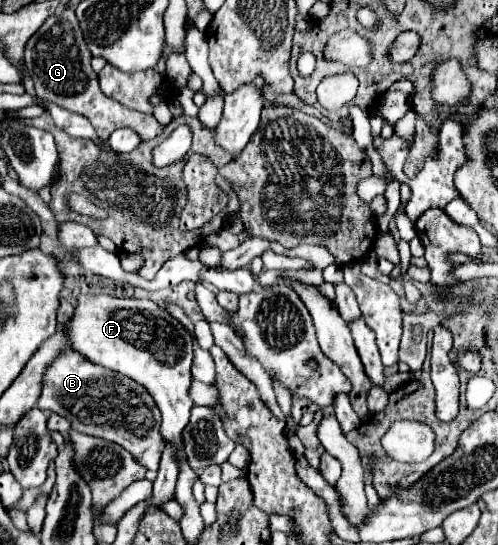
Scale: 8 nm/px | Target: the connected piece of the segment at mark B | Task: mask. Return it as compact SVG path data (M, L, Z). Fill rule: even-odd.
M64 350L64 354L52 362L44 376L38 408L64 416L72 428L82 434L124 446L142 466L158 470L164 450L164 440L160 438L160 410L140 384L104 366L88 362L80 352Z

